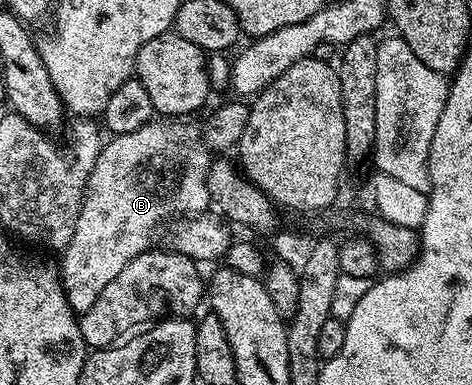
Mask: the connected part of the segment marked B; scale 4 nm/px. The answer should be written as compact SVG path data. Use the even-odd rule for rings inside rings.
M155 118L140 126L140 130L132 130L132 134L111 135L103 143L96 166L92 166L92 174L88 174L80 218L76 218L76 234L72 234L72 242L68 242L61 253L62 285L74 313L86 312L88 306L96 302L100 290L124 270L129 260L141 252L151 251L153 244L150 243L161 224L169 225L179 218L205 213L211 207L206 179L212 156L205 143L186 144L186 123L182 118Z

